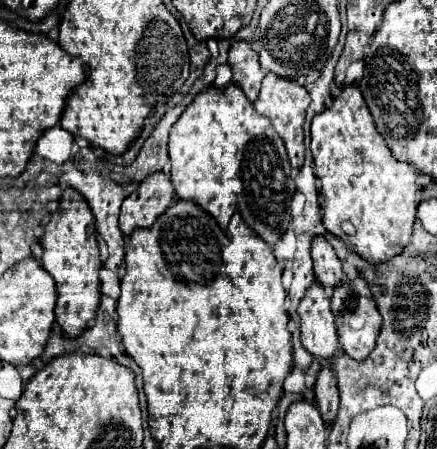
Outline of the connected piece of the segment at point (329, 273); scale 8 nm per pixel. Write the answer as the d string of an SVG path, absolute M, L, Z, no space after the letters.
M317 236L313 240L313 266L315 266L315 276L321 286L335 288L337 284L343 282L343 270L341 270L341 260L335 256L333 246Z

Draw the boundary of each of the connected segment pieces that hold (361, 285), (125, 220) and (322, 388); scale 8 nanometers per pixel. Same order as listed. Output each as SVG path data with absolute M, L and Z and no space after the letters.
M359 276L353 282L343 282L341 286L337 286L333 290L331 310L335 314L337 336L339 336L339 344L341 344L343 352L357 362L365 360L373 352L375 340L379 336L379 328L381 328L381 314L379 314L375 302L373 302L373 296L369 292L367 282Z
M155 172L147 176L137 192L133 192L129 198L125 198L119 214L121 232L129 236L137 228L149 228L155 224L157 216L169 208L173 202L173 186L165 172Z
M325 366L319 374L319 380L315 384L315 402L319 406L319 412L327 424L333 424L339 410L339 390L337 390L337 378L333 376L331 366Z

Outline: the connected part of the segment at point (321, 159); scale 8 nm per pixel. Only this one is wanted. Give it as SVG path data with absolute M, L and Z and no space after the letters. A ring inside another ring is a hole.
M349 84L333 100L331 108L313 118L311 152L323 194L323 226L341 238L369 264L383 264L397 256L411 240L417 196L417 170L397 162L383 136L377 132L369 108L355 84ZM344 222L355 226L353 236L343 234Z

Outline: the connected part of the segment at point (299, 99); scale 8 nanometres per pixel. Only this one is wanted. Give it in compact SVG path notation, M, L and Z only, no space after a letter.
M267 74L263 78L263 84L261 84L261 92L259 92L259 98L255 102L255 110L261 114L261 116L267 116L275 128L275 132L281 136L281 140L285 142L285 148L287 148L287 154L289 154L289 160L291 160L291 166L295 170L301 170L303 166L303 160L305 160L305 148L303 148L303 120L305 120L305 112L309 108L309 92L305 90L305 86L297 84L295 80L285 80L285 78L279 78L275 74Z

